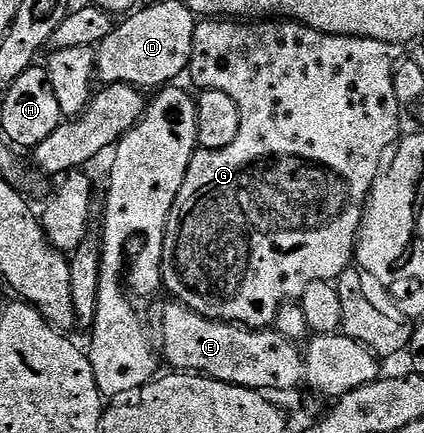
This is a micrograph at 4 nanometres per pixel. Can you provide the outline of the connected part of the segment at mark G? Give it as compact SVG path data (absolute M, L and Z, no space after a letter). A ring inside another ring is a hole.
M241 19L198 20L195 27L195 43L191 43L187 77L198 85L198 90L223 91L223 95L231 95L231 99L235 99L239 107L239 135L235 135L235 139L222 149L198 148L187 167L187 179L183 179L179 195L175 195L175 203L167 219L161 264L161 283L164 292L169 292L174 302L183 304L212 321L232 321L245 325L248 329L268 329L276 322L279 307L300 302L303 291L307 291L311 283L336 282L341 272L354 264L357 238L361 232L361 221L365 218L365 204L369 202L369 192L373 190L377 174L386 160L387 151L396 146L403 133L403 106L395 95L393 82L393 72L403 57L401 52L403 49L400 45L392 45L370 37L331 35L288 19L265 19L260 23L246 23ZM377 133L389 134L381 138Z

